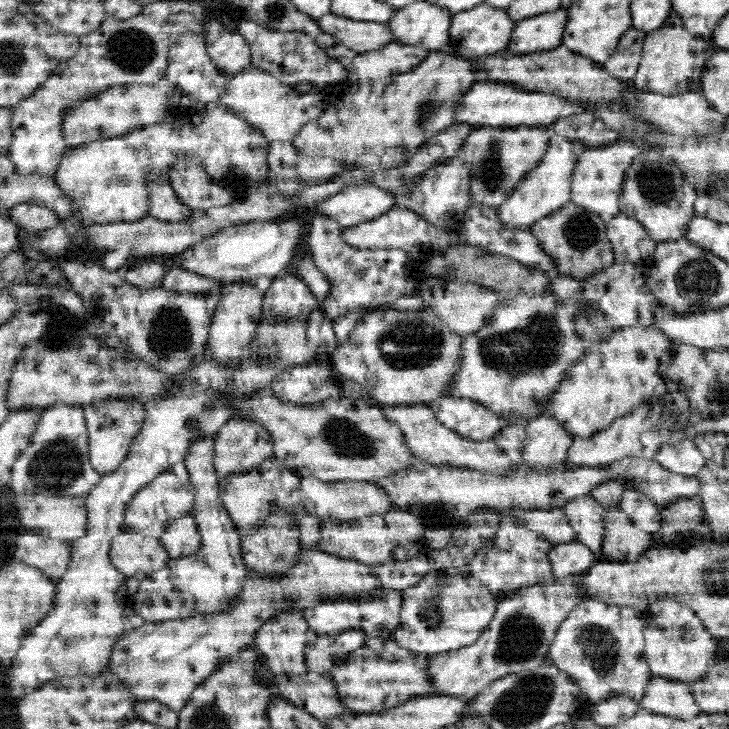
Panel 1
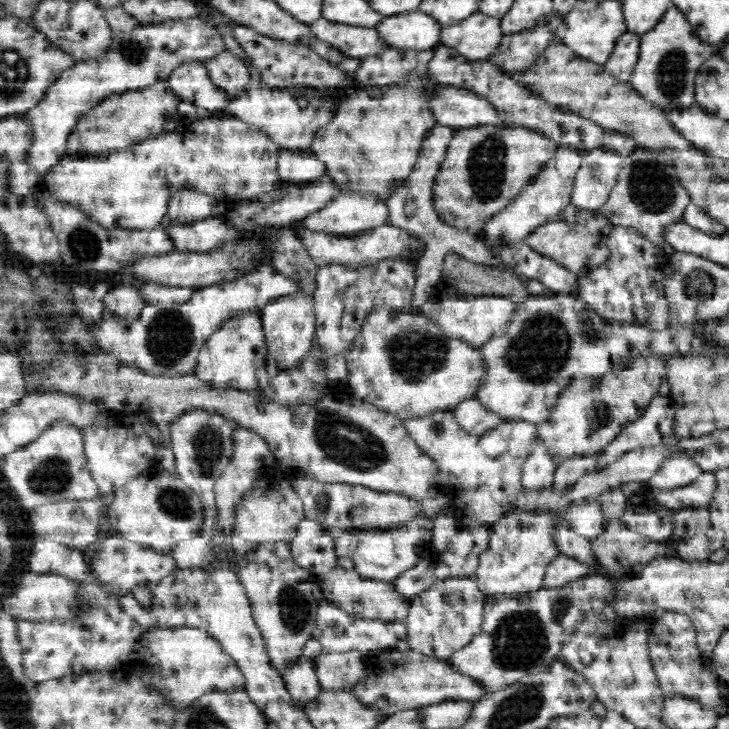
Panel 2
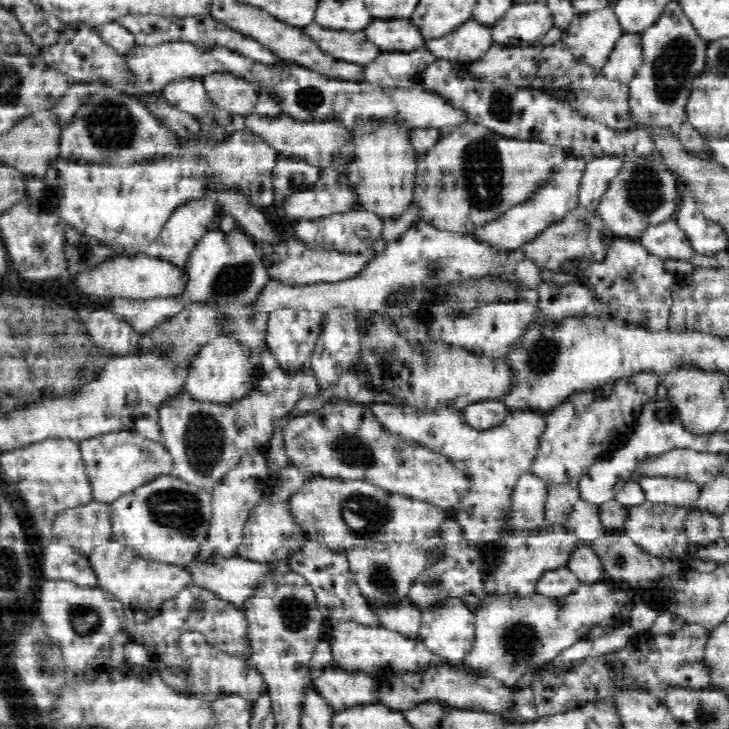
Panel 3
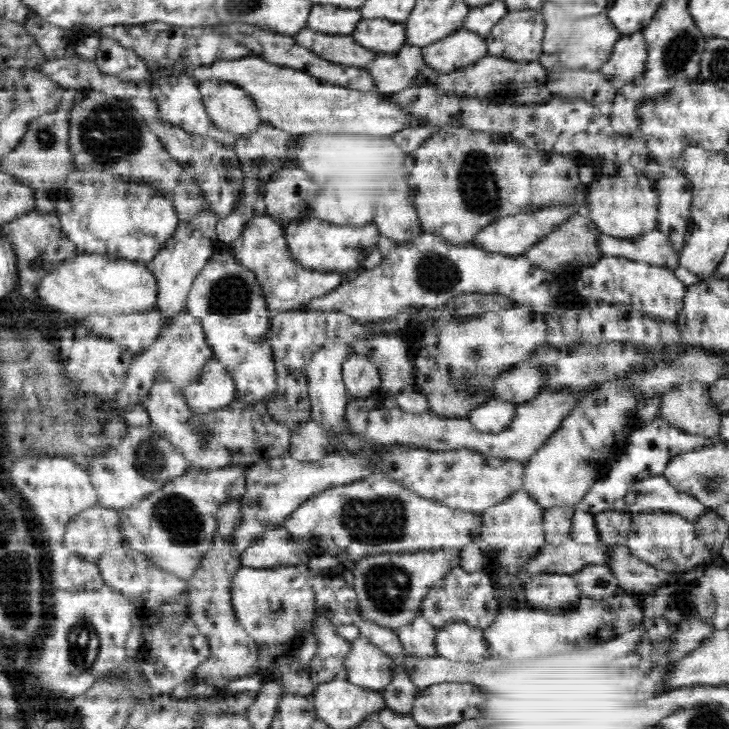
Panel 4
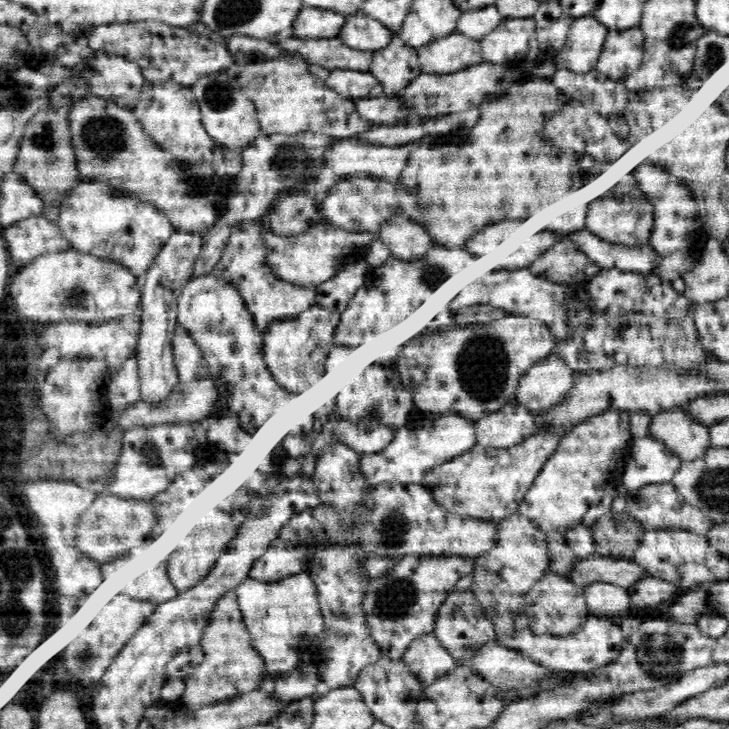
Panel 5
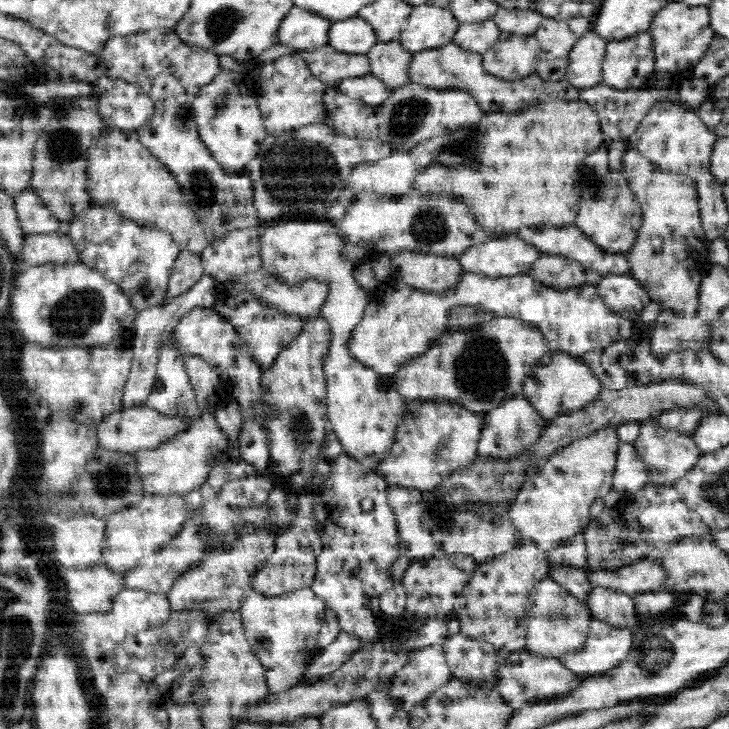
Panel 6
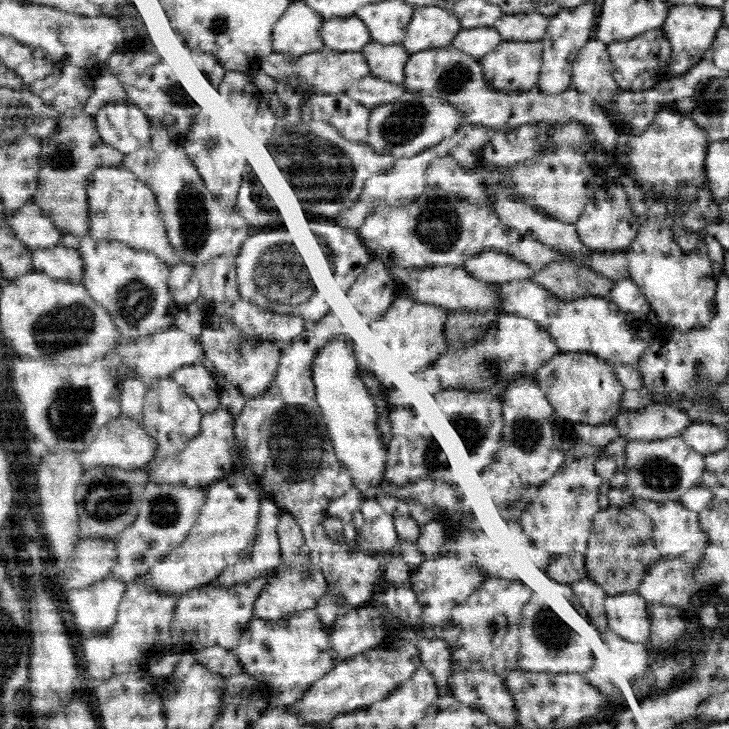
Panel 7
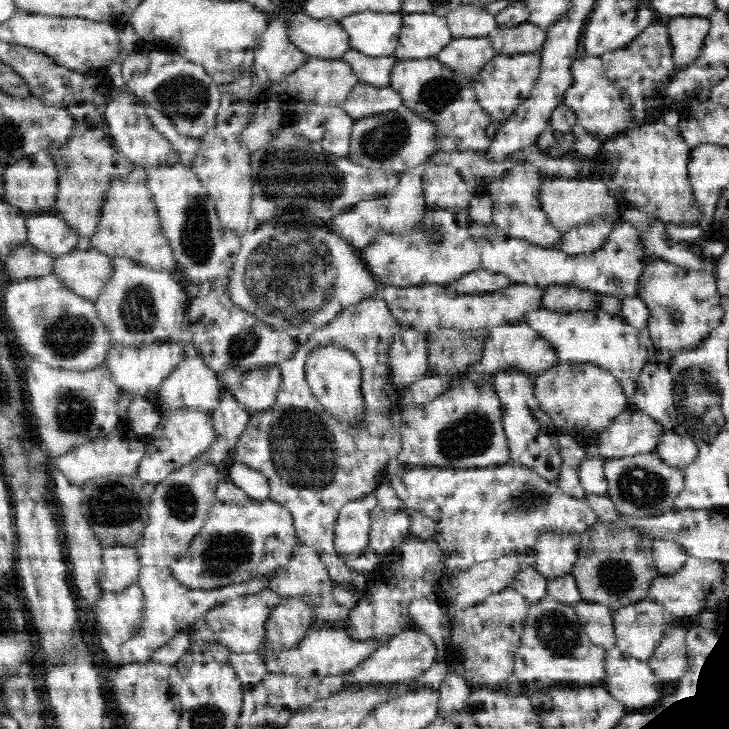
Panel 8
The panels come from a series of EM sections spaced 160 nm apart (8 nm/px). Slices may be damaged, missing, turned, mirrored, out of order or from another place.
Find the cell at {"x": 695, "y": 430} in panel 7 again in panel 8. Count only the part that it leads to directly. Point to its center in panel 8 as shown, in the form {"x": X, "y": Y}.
{"x": 676, "y": 450}

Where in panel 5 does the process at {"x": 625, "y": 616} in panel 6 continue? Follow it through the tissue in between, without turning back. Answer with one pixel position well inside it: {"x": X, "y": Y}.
{"x": 608, "y": 600}

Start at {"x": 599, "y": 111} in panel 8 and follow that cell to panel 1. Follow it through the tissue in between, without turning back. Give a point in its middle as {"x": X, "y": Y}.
{"x": 598, "y": 19}

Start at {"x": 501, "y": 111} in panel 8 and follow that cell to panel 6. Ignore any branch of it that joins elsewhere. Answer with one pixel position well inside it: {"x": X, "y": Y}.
{"x": 516, "y": 56}

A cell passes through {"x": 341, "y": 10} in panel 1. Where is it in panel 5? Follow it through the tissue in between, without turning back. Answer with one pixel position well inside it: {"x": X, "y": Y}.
{"x": 312, "y": 23}

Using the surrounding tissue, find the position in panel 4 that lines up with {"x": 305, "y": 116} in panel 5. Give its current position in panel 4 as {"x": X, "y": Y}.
{"x": 306, "y": 118}

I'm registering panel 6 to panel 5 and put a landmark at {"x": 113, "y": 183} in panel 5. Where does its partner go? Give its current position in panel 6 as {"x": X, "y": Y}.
{"x": 118, "y": 189}

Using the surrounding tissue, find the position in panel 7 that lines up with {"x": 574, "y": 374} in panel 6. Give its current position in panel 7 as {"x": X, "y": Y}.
{"x": 581, "y": 369}

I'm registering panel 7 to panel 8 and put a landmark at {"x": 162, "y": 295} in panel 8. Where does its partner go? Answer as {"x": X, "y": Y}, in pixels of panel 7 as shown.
{"x": 155, "y": 300}

